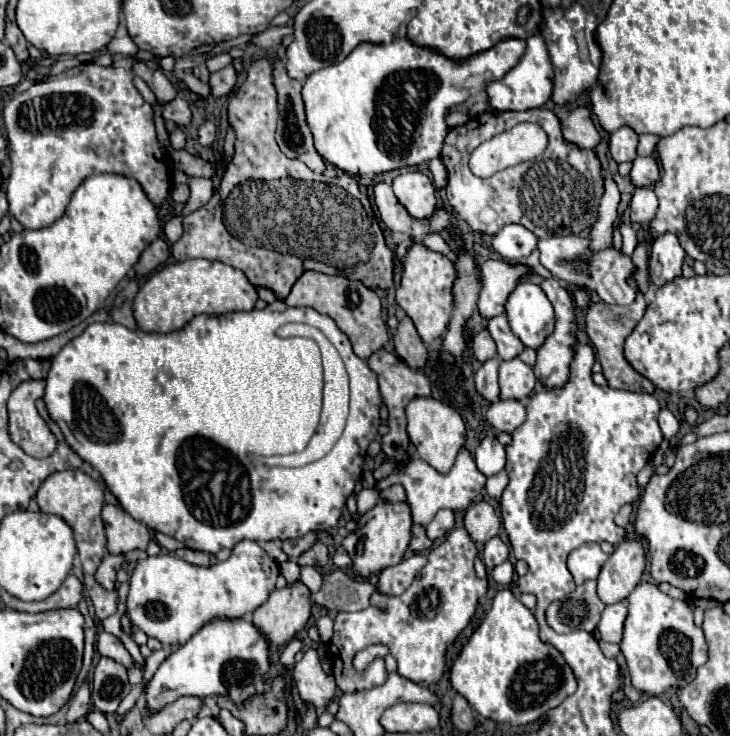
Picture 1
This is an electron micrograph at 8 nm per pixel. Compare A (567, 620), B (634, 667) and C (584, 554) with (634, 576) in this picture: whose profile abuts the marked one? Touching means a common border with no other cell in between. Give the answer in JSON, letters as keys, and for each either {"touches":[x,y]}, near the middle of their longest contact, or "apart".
{"A":{"touches":[598,594]},"B":{"touches":[632,590]},"C":{"touches":[601,567]}}

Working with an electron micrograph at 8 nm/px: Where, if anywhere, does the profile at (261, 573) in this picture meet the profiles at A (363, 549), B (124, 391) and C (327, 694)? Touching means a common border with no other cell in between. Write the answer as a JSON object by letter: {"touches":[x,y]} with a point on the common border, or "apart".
{"A":"apart","B":{"touches":[245,539]},"C":"apart"}

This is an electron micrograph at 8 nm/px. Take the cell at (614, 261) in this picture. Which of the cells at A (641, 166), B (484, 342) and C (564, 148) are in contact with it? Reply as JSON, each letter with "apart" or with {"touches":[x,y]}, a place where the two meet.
{"A":"apart","B":"apart","C":{"touches":[561,235]}}

